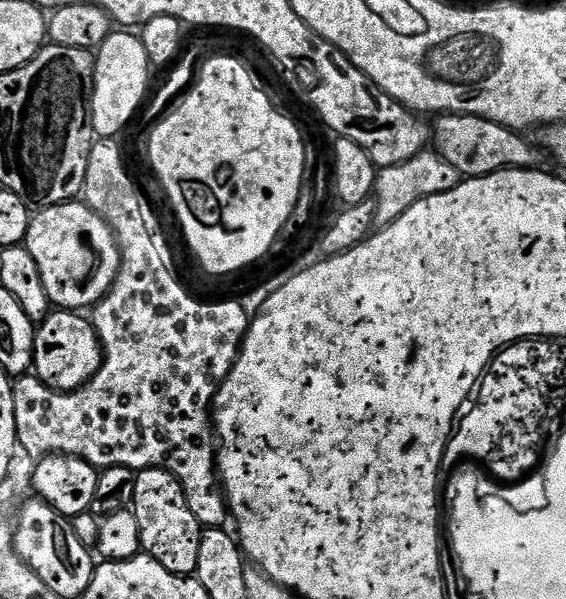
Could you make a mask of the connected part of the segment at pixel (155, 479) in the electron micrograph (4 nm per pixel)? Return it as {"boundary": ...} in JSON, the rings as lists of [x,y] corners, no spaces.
{"boundary":[[[162,467],[138,471],[136,477],[131,510],[139,525],[140,550],[159,561],[163,569],[176,575],[192,576],[199,565],[199,541],[203,528],[195,513],[191,513],[191,505],[187,505],[181,483]]]}

